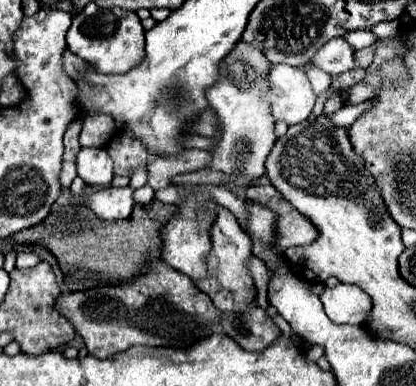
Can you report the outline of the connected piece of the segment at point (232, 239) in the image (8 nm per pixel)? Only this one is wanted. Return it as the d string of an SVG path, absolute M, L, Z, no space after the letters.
M209 205L209 207L217 211L217 217L211 227L213 249L207 257L209 275L203 281L197 281L197 287L211 297L211 301L217 309L243 311L255 297L255 285L253 285L253 279L251 279L247 265L245 265L247 257L251 255L251 237L247 233L243 233L237 219L225 207L217 207L217 205Z

